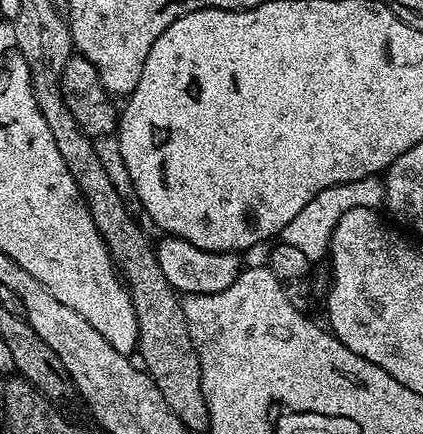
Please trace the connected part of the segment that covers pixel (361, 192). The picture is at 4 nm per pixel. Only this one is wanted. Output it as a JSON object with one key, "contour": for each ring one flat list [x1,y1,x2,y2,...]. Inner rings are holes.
{"contour":[[376,175,326,187,326,191,318,191,318,195,314,195,314,199,310,199,310,203,306,203,306,207,302,207,302,211,298,211,298,215,294,215,290,223,286,223,279,240,290,247,298,247,298,251,306,255,309,263,316,263,323,257,325,260,330,253,332,232,338,221,342,219,342,215,346,215,346,211,354,211,354,207,379,210,383,205,384,187,381,178]]}

